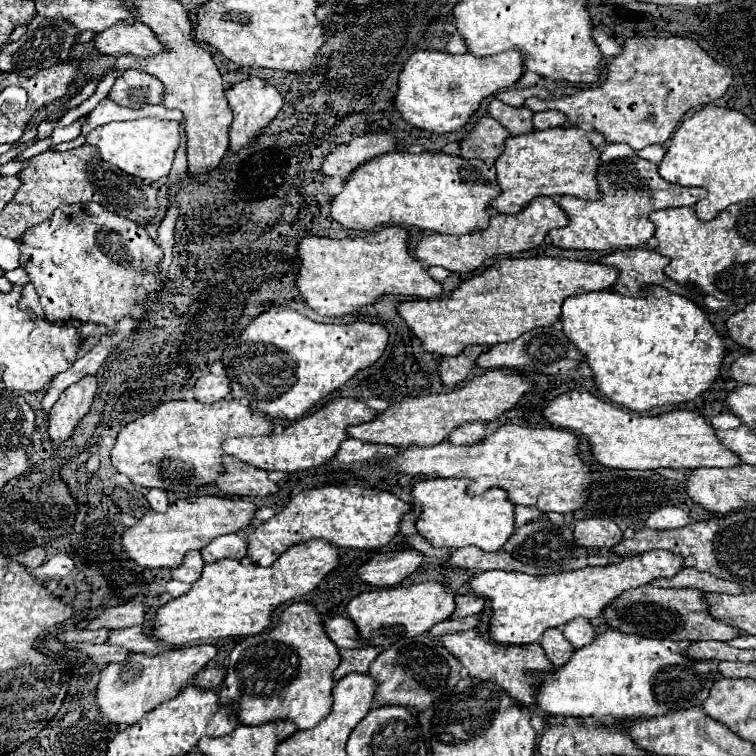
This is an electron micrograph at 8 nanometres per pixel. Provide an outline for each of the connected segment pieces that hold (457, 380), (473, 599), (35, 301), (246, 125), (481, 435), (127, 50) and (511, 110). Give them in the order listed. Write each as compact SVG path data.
M466 347L464 353L458 357L444 357L442 369L440 369L442 383L448 387L462 385L468 379L468 375L472 373L472 369L476 367L478 355L482 355L484 351L486 351L486 347Z
M456 595L456 611L452 613L452 619L476 615L484 609L484 599L478 595Z
M30 283L22 289L22 301L20 301L20 307L32 309L34 313L40 313L38 293L36 293L36 289L34 289Z
M250 77L248 81L238 83L232 89L228 89L226 99L228 99L228 105L234 113L232 135L230 135L230 151L240 151L244 147L254 145L256 139L262 135L262 131L268 127L268 123L278 115L278 111L284 105L280 93L272 85L268 85L266 81L262 81L258 77Z
M466 423L458 431L452 431L450 441L454 445L476 445L484 441L488 435L488 427L484 423Z
M118 23L116 27L98 33L94 37L94 45L104 55L134 55L138 59L154 57L166 49L144 23Z
M492 99L490 107L488 107L488 113L496 121L500 121L512 135L524 135L524 133L534 131L532 111L526 109L526 107L516 109L516 107L510 107L510 105L502 103L500 99Z

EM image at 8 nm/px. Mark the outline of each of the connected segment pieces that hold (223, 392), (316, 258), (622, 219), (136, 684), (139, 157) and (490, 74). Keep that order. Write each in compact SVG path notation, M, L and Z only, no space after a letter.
M204 375L196 381L196 387L194 387L194 393L196 393L196 399L200 403L214 403L214 401L220 401L224 399L226 395L230 395L230 379L226 375Z
M382 227L362 237L346 239L304 237L298 245L298 291L314 311L330 317L356 313L366 305L374 305L384 295L438 299L442 285L434 281L426 267L408 251L408 239L410 235L404 227Z
M640 157L618 159L600 165L598 183L602 189L600 201L588 201L580 197L560 197L560 207L570 217L570 227L550 231L550 241L562 249L586 249L586 251L616 251L644 245L654 237L656 227L648 215L656 209L696 205L706 197L704 187L682 187L664 181L658 173L658 165Z
M194 645L194 647L180 647L180 649L170 649L160 655L142 655L142 653L132 653L126 661L122 663L112 663L108 665L98 683L96 691L96 701L100 711L116 725L128 727L138 723L146 713L154 711L162 703L174 699L184 685L200 673L208 661L216 657L218 649L214 645Z
M136 119L136 121L118 121L96 127L86 143L100 149L100 157L114 167L126 171L128 175L140 177L146 183L156 183L170 173L176 149L180 145L180 123L166 119Z
M418 51L404 65L398 79L396 109L404 121L432 133L454 133L464 129L480 103L508 87L524 75L520 51L504 51L494 57L476 57L472 53L450 55L440 51Z

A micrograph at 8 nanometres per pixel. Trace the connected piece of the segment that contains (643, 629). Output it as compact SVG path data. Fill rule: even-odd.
M638 587L636 591L626 591L608 611L604 611L604 619L612 629L624 633L638 633L652 639L688 639L688 641L730 641L742 635L738 627L732 627L724 621L714 619L708 613L706 593L698 589L662 589L662 587Z

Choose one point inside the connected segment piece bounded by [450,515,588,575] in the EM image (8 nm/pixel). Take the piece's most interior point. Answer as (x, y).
(544, 546)

